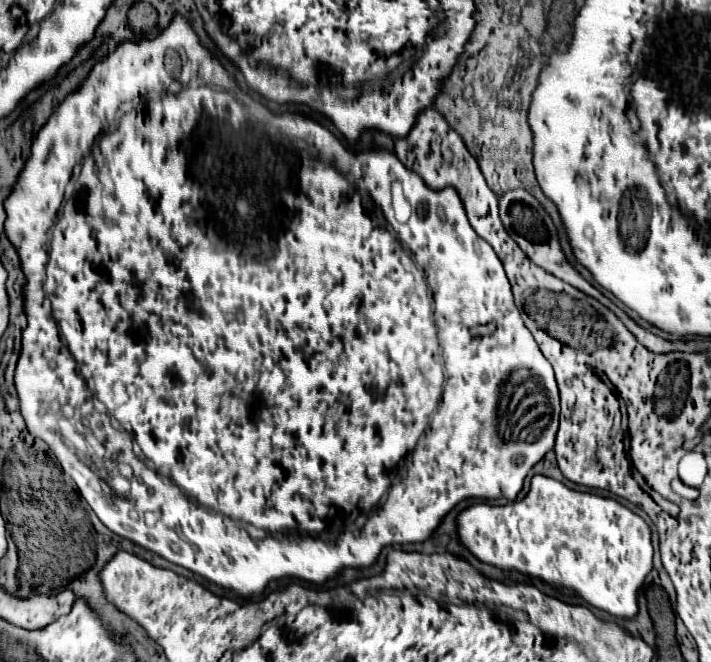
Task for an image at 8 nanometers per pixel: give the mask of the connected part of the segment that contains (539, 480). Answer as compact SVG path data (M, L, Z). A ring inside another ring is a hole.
M535 475L531 479L531 489L521 501L503 507L476 504L463 511L459 515L459 533L461 541L483 563L539 577L557 585L563 593L579 595L585 603L615 617L633 617L637 613L637 591L653 567L651 529L639 515L615 499L569 489L561 481L545 475Z

